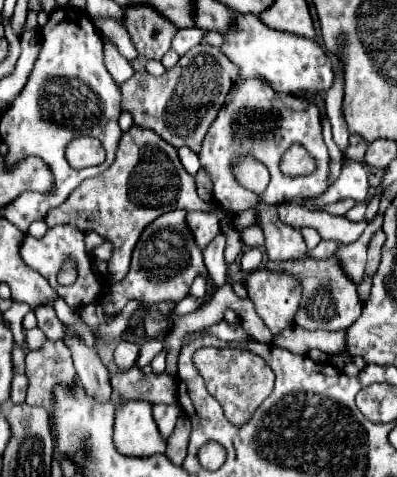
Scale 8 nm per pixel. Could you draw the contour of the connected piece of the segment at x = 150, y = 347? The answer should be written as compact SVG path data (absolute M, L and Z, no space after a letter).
M147 339L145 343L141 345L141 353L139 353L139 359L137 359L137 365L143 367L147 363L151 363L153 357L161 351L163 348L163 342L157 339Z

